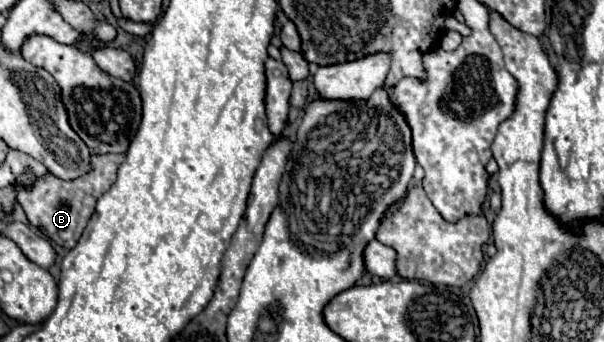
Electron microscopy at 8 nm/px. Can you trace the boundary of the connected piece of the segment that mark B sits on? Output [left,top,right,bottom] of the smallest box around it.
[18,155,124,249]

